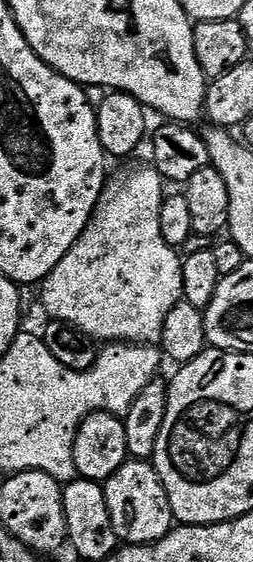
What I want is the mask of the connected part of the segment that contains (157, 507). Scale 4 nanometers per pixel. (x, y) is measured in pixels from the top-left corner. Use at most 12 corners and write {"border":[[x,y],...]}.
{"border":[[153,461],[104,485],[114,531],[144,546],[175,529]]}

